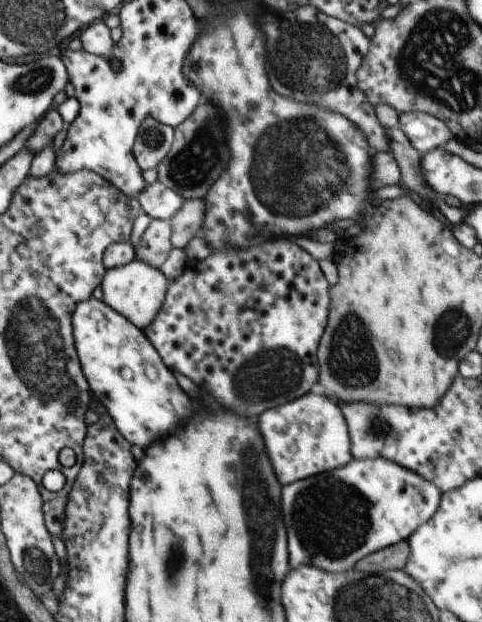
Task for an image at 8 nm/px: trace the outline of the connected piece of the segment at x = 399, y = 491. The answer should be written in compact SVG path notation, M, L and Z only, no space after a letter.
M353 458L346 466L323 472L304 480L285 485L283 495L283 521L289 537L288 556L291 569L312 565L328 572L353 570L356 563L368 555L391 547L427 523L439 509L442 491L429 480L386 460L358 460Z

